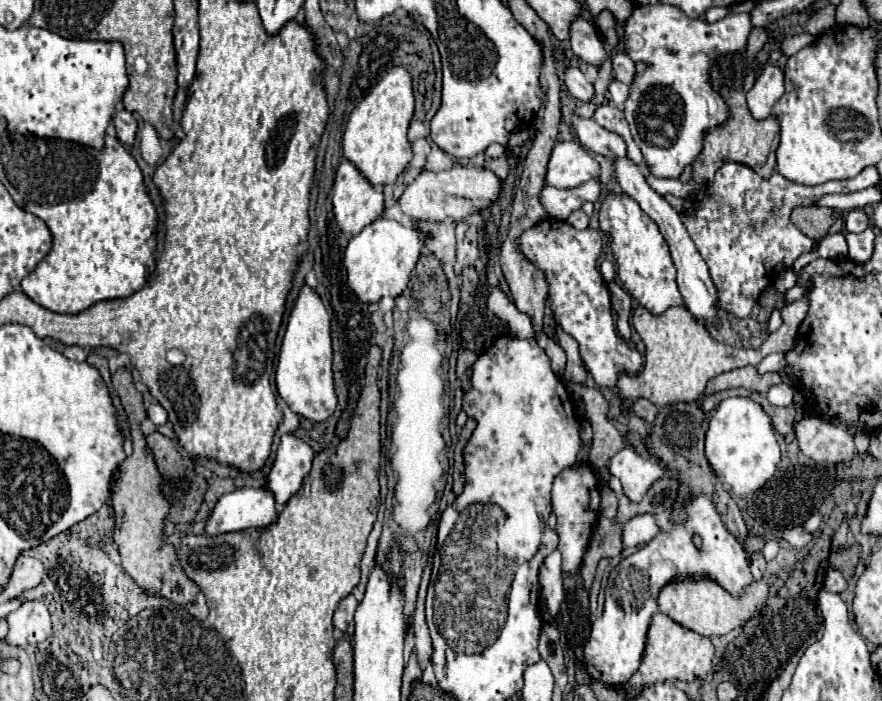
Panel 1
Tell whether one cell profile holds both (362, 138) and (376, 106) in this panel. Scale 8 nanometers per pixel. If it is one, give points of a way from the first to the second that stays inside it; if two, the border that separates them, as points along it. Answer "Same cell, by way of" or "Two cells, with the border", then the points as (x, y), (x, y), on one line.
Same cell, by way of (375, 124)

